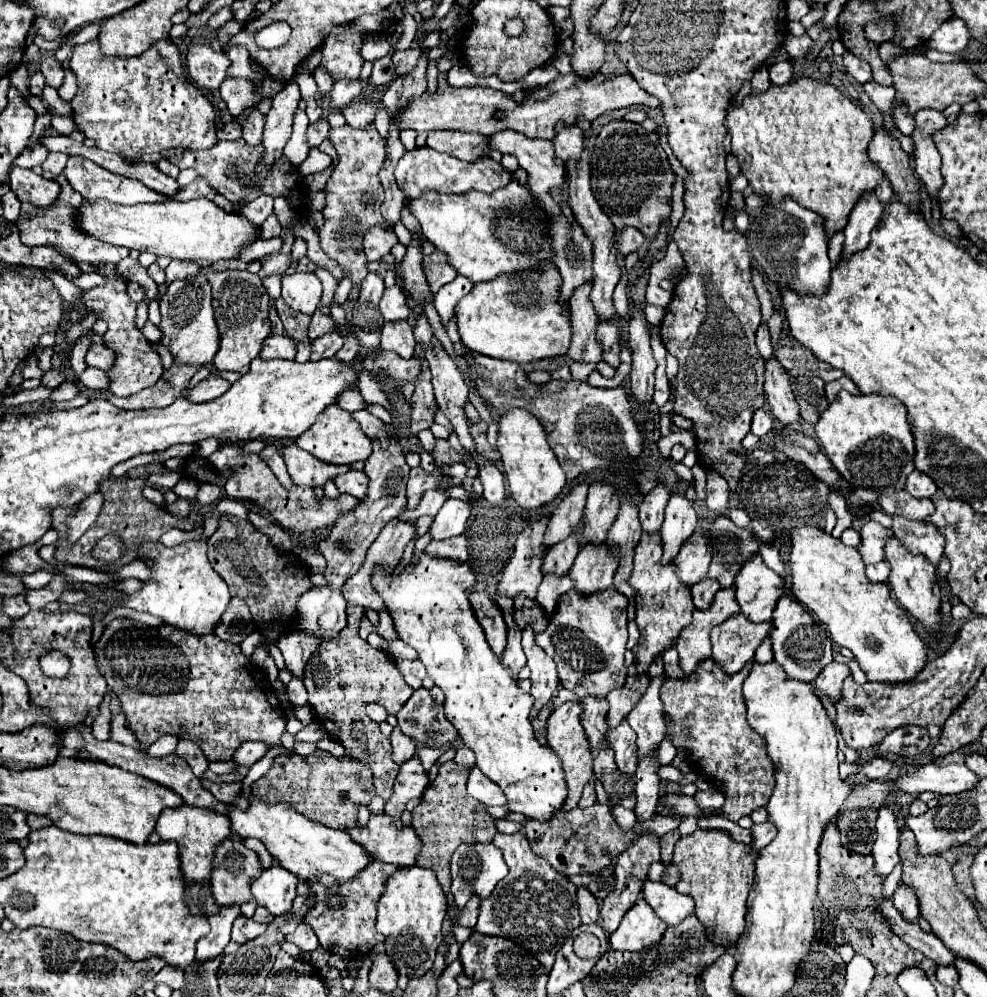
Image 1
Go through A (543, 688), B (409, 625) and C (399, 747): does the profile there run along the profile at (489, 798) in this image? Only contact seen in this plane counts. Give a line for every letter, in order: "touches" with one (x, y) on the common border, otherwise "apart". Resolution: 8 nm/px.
A: apart
B: touches (493, 781)
C: apart

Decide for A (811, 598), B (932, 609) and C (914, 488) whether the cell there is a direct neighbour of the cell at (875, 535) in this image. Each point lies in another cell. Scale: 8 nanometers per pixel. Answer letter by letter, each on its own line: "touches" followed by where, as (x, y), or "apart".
A: touches (861, 557)
B: touches (884, 544)
C: apart

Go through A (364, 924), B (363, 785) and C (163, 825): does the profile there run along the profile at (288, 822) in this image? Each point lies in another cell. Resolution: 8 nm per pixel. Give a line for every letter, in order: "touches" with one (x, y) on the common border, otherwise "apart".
A: touches (341, 881)
B: touches (300, 813)
C: touches (230, 824)

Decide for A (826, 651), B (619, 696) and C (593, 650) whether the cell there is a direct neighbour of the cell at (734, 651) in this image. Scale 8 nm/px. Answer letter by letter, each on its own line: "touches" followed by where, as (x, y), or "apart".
A: touches (770, 628)
B: apart
C: apart

